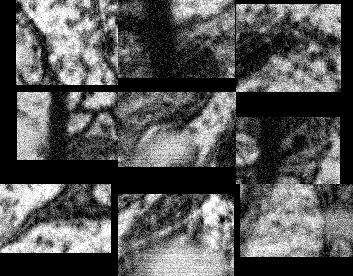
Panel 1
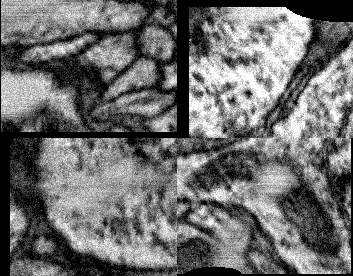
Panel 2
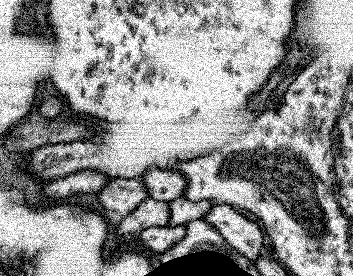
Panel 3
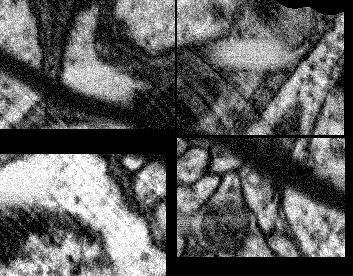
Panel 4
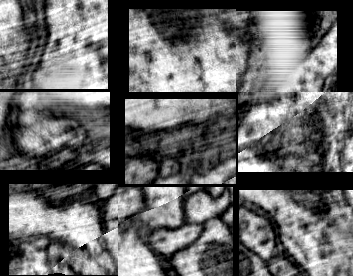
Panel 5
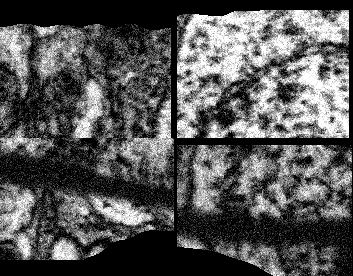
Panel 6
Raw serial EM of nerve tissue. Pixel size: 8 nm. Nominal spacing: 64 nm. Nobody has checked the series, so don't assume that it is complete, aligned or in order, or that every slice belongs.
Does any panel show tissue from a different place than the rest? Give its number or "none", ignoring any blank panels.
6

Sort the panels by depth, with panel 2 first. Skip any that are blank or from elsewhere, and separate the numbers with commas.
2, 3, 5, 4, 1

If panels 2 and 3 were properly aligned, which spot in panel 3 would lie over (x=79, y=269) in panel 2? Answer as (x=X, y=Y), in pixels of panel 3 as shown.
(x=75, y=132)

